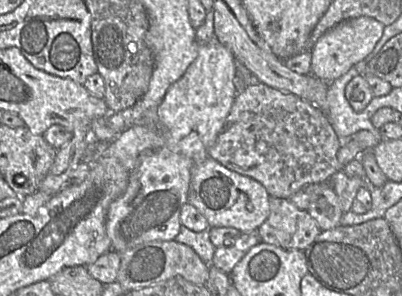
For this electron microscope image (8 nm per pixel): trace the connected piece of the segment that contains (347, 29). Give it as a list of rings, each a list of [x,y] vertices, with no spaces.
[[[368,16],[339,23],[327,31],[310,49],[312,54],[310,74],[327,83],[338,79],[356,63],[365,60],[382,37],[384,28],[385,25]]]

